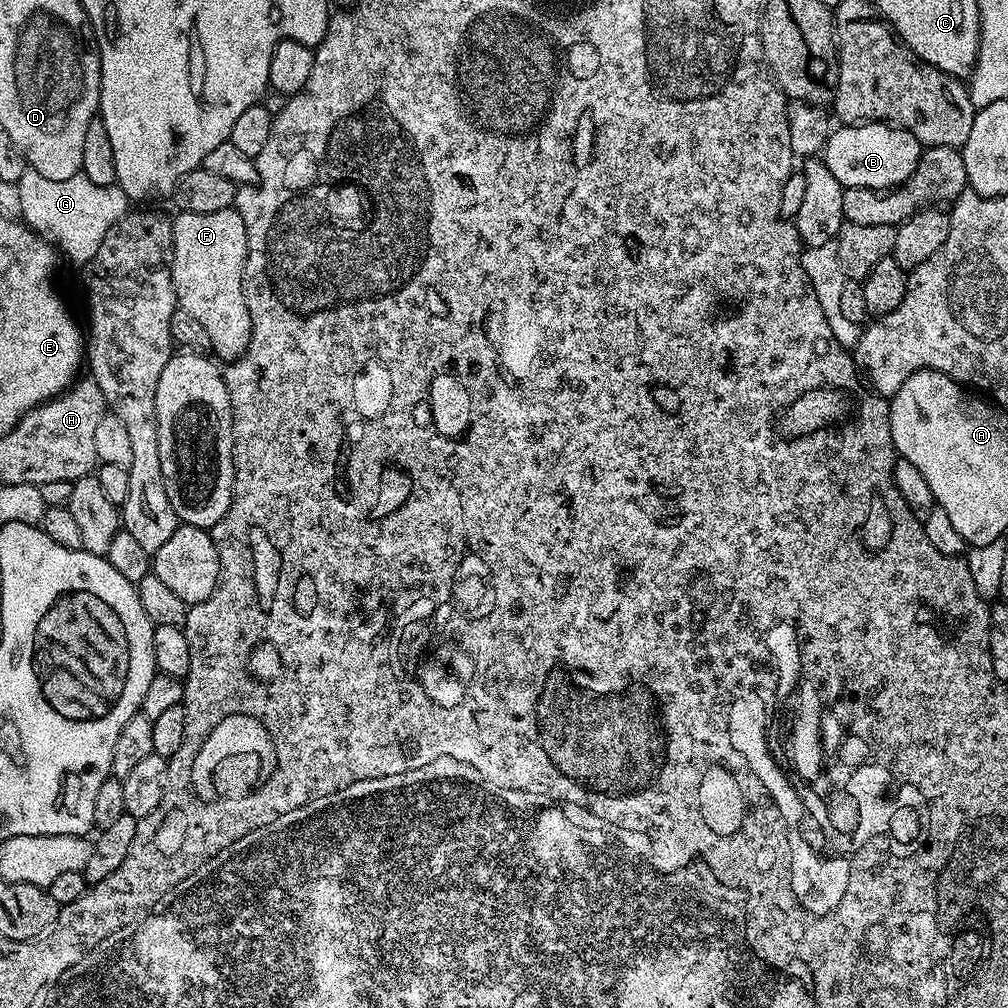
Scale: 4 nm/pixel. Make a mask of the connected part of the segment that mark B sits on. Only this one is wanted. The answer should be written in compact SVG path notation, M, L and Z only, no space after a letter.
M861 122L840 126L829 135L824 143L822 159L824 164L838 178L844 189L862 186L874 190L896 188L910 174L914 174L914 166L918 166L918 158L922 145L914 134L904 128L897 128L883 122Z

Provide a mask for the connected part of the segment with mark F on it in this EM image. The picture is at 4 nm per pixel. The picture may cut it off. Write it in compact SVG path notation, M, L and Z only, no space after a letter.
M235 207L214 210L214 214L180 212L173 219L172 226L172 281L179 311L193 316L200 323L209 346L217 352L215 355L221 361L237 360L248 349L252 333L244 298L244 266L248 257L248 243L242 214Z

